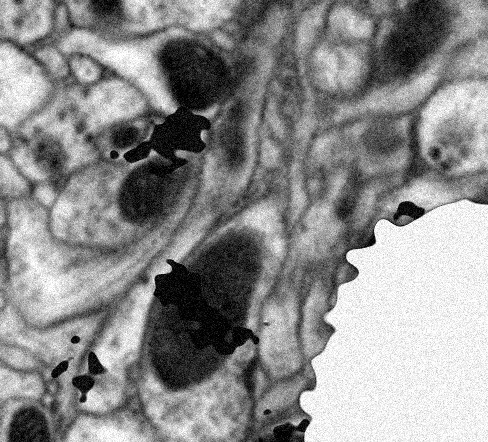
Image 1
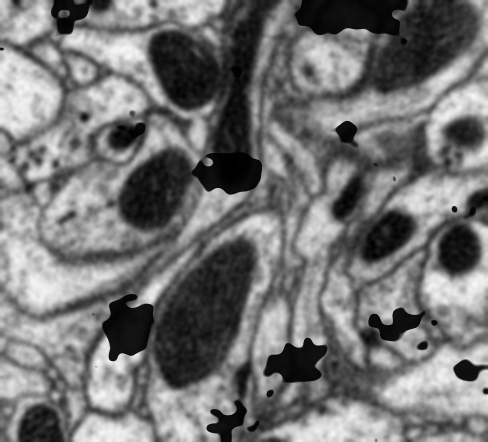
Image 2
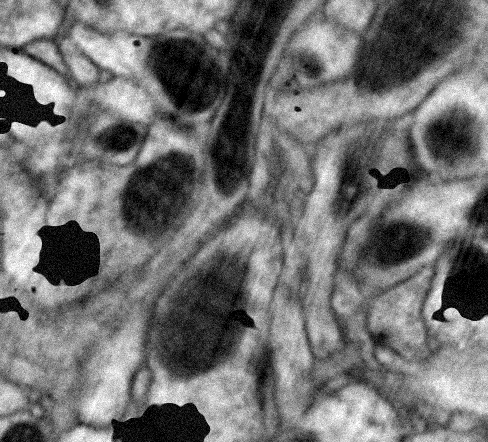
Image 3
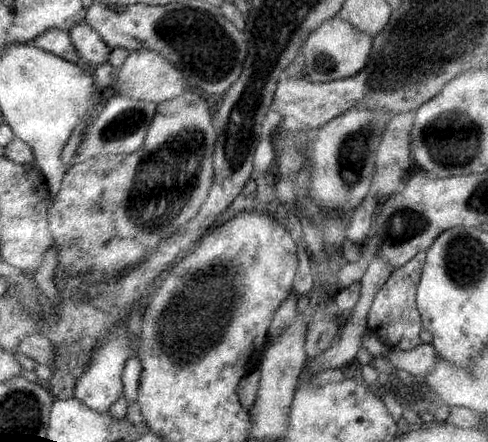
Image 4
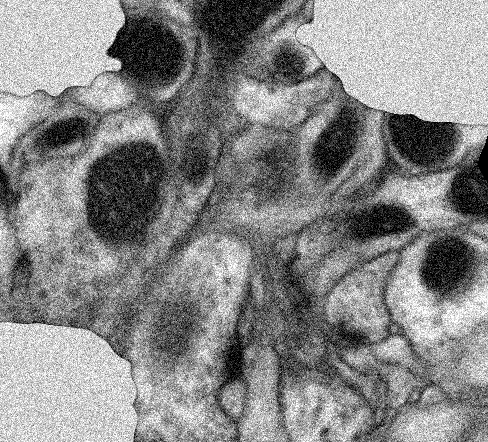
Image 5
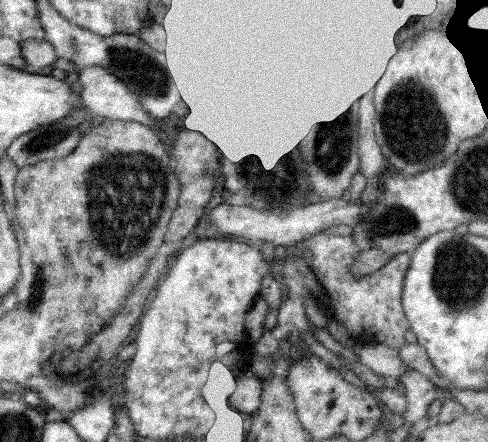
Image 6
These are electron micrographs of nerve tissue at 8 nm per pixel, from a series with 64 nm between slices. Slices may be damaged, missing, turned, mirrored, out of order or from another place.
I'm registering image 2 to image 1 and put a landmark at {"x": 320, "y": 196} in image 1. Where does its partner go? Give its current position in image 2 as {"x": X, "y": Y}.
{"x": 320, "y": 199}

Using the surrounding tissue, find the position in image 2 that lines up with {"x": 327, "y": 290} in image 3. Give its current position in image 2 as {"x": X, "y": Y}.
{"x": 317, "y": 289}

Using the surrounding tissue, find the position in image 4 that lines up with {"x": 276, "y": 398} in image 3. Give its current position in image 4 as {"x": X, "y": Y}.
{"x": 255, "y": 395}

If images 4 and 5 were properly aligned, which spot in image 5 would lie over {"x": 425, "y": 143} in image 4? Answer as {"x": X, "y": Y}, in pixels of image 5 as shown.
{"x": 396, "y": 135}

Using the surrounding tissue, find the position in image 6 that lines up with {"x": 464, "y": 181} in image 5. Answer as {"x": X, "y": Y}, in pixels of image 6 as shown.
{"x": 459, "y": 178}

